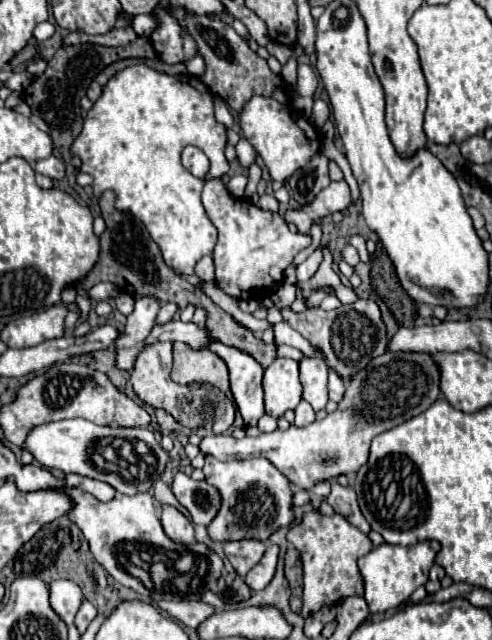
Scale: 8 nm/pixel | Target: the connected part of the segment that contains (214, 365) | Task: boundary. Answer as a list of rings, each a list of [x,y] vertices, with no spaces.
[[[173,343],[173,371],[171,379],[175,383],[211,383],[232,399],[229,375],[225,361],[213,351],[195,351],[189,345]]]

